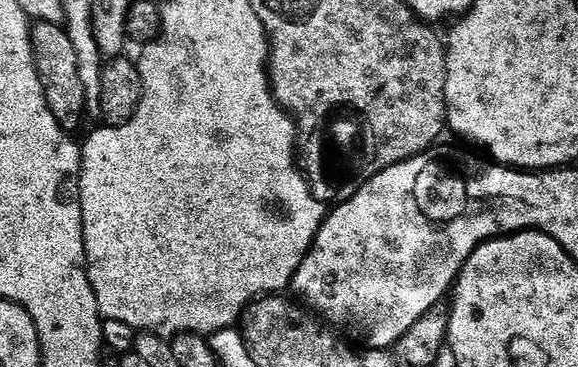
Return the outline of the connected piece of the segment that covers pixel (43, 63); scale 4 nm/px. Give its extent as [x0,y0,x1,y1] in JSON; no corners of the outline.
[30,21,87,133]

